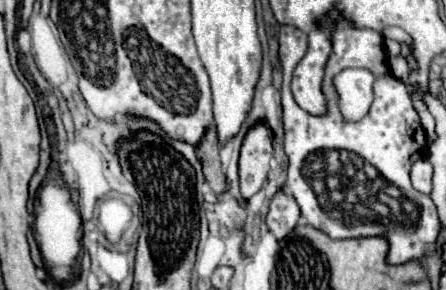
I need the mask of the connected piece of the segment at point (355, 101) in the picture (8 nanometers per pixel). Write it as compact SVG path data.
M347 68L333 78L345 122L359 122L373 102L373 76L363 68Z

